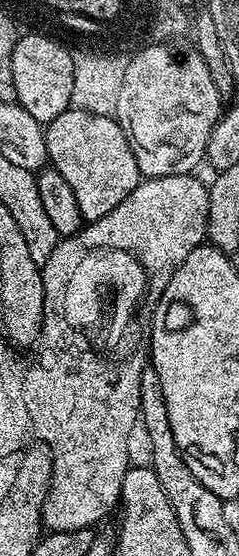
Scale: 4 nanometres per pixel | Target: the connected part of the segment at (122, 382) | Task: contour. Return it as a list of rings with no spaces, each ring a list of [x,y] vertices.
[[[187,174],[184,176],[152,176],[139,180],[136,190],[132,190],[132,194],[128,194],[128,198],[124,198],[124,202],[120,202],[120,206],[116,206],[116,210],[112,210],[112,214],[104,214],[104,218],[89,221],[89,223],[83,226],[83,228],[81,228],[81,230],[79,230],[79,232],[74,236],[67,236],[59,239],[56,250],[52,250],[52,254],[48,254],[48,258],[42,265],[40,265],[42,269],[42,285],[44,286],[44,314],[42,315],[42,333],[38,336],[38,341],[36,343],[38,356],[36,355],[34,365],[32,366],[32,378],[28,381],[28,401],[31,416],[34,416],[33,420],[35,421],[35,424],[38,425],[38,430],[35,434],[48,444],[50,452],[54,456],[54,461],[52,462],[52,474],[50,475],[50,489],[48,490],[46,501],[42,507],[42,523],[50,532],[71,532],[72,530],[80,530],[81,528],[94,528],[95,526],[98,526],[98,523],[100,523],[101,520],[113,510],[113,508],[115,511],[115,509],[119,507],[122,499],[122,487],[124,486],[124,474],[129,470],[129,468],[131,468],[128,458],[128,434],[131,433],[132,426],[135,426],[140,420],[140,376],[150,358],[150,322],[154,318],[154,308],[160,302],[160,298],[164,294],[164,290],[168,286],[168,282],[172,282],[172,274],[176,274],[176,270],[184,262],[184,258],[188,258],[188,254],[192,254],[192,250],[194,248],[201,246],[208,236],[206,227],[208,226],[210,189],[205,183],[202,185],[196,177],[197,175]]]

